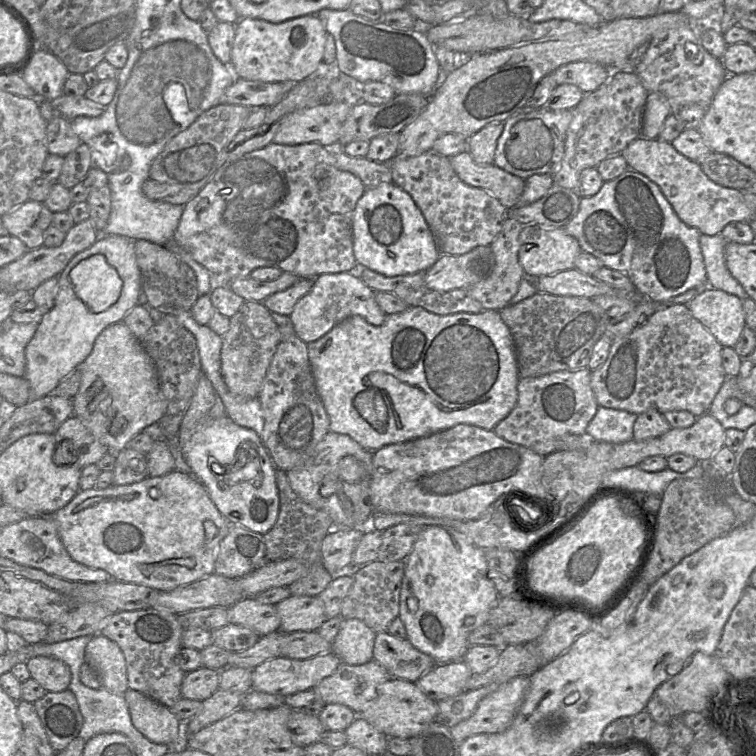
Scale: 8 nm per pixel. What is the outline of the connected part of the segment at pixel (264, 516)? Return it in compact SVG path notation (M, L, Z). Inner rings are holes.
M226 415L196 431L183 446L181 453L190 468L190 473L204 485L213 503L231 524L244 526L261 535L274 526L279 514L279 494L275 481L276 467L265 444L253 430L235 424ZM238 447L241 450L241 456L246 454L246 462L241 469L232 467L237 462Z

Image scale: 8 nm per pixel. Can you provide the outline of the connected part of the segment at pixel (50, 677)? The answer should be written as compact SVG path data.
M36 656L26 661L30 677L47 692L62 692L68 689L71 672L67 664L54 657Z

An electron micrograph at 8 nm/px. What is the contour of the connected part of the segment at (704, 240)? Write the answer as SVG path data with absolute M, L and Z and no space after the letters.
M701 234L699 242L707 274L707 285L739 297L742 303L750 298L726 267L725 246L728 241L721 234Z

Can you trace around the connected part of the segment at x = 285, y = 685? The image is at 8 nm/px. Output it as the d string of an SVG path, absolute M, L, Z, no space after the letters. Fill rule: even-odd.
M332 650L307 659L273 657L252 669L252 689L289 697L297 692L313 689L322 679L331 675L343 663Z

